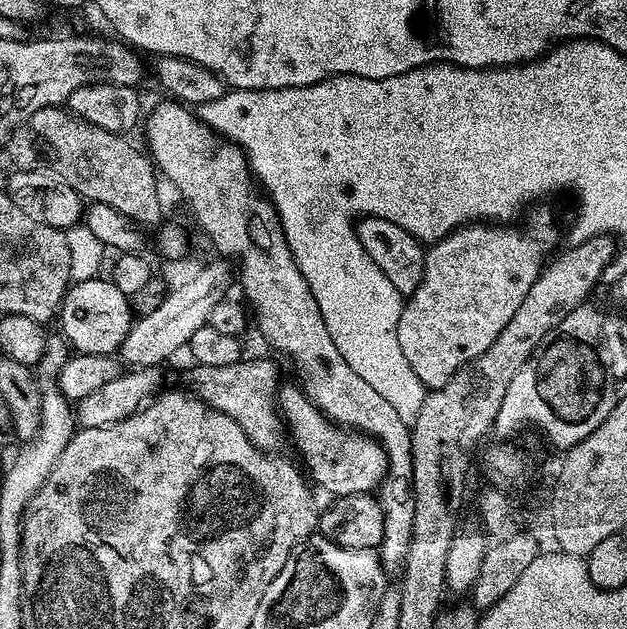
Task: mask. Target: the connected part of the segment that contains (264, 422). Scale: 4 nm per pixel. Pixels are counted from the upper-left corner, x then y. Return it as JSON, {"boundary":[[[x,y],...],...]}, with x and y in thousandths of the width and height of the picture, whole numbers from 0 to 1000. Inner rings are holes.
{"boundary":[[[397,571],[376,580],[311,582],[303,603],[309,607],[308,620],[317,634],[324,634],[338,650],[370,663],[370,669],[389,682],[402,707],[416,717],[437,720],[445,715],[443,703],[453,698],[453,674],[440,639],[447,620],[443,583],[431,571]]]}

